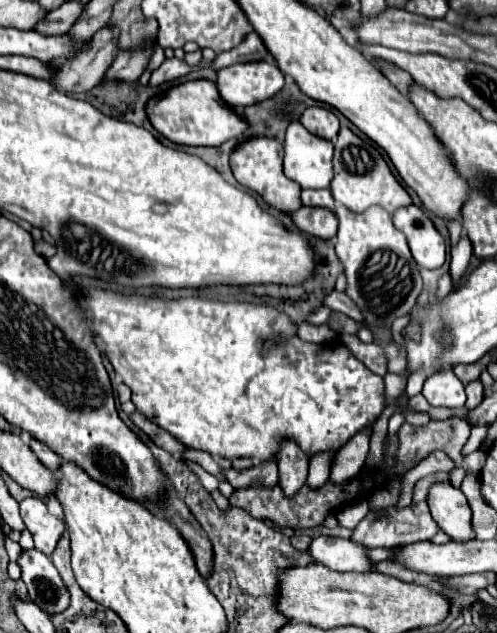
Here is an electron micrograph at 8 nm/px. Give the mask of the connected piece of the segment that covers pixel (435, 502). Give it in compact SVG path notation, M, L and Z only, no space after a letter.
M434 482L428 490L428 508L436 524L446 532L452 540L472 540L474 532L470 526L470 506L460 488L454 488L452 482Z

